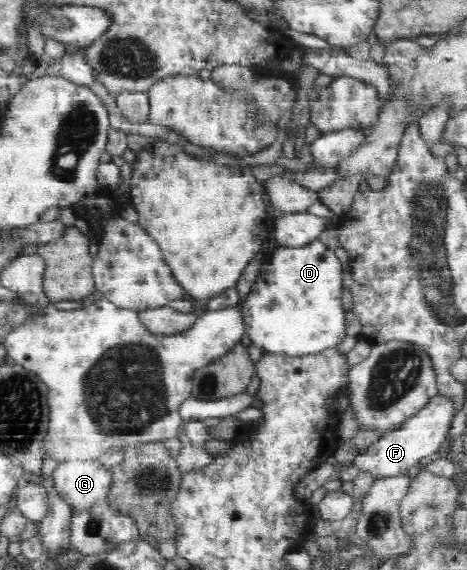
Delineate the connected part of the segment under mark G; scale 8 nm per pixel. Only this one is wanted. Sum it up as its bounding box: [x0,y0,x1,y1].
[51,460,111,513]

